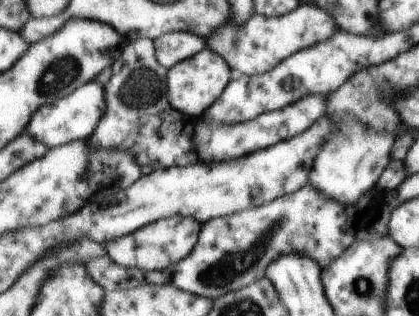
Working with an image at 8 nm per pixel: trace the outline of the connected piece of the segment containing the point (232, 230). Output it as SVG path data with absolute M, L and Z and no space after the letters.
M310 184L298 192L276 198L264 205L250 206L223 218L202 224L198 244L170 271L170 283L190 295L210 299L223 297L266 276L266 269L280 254L295 251L308 255L320 269L335 261L352 245L355 236L346 226L344 206L326 198Z

